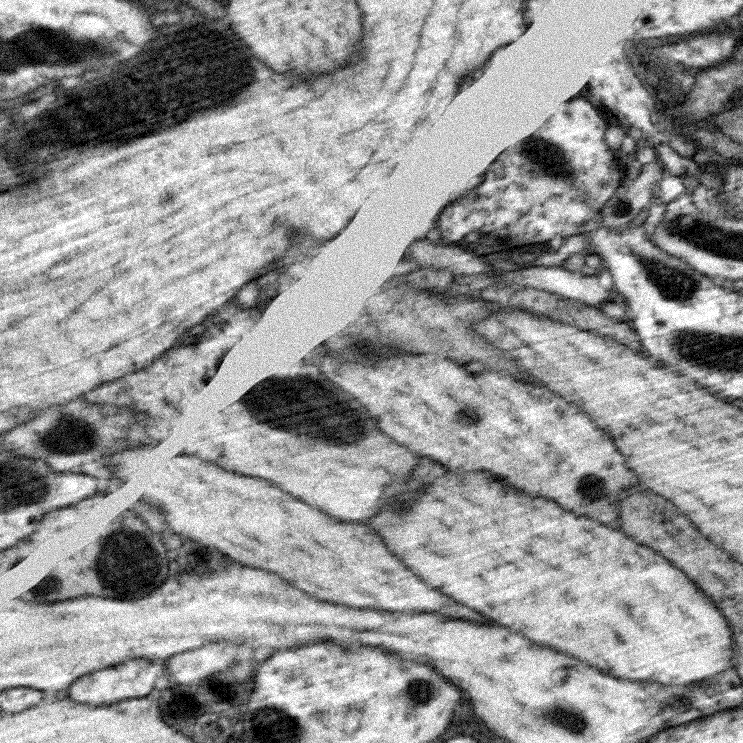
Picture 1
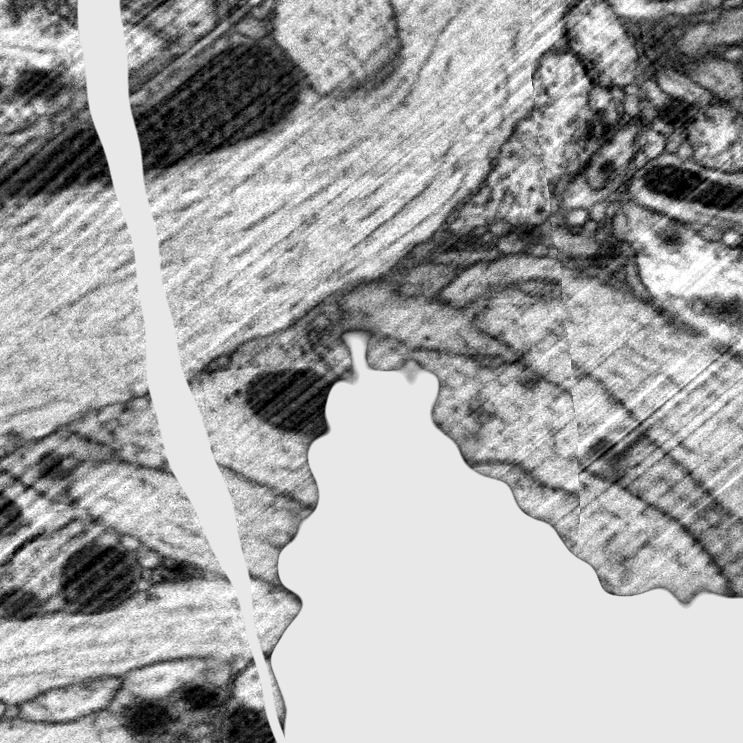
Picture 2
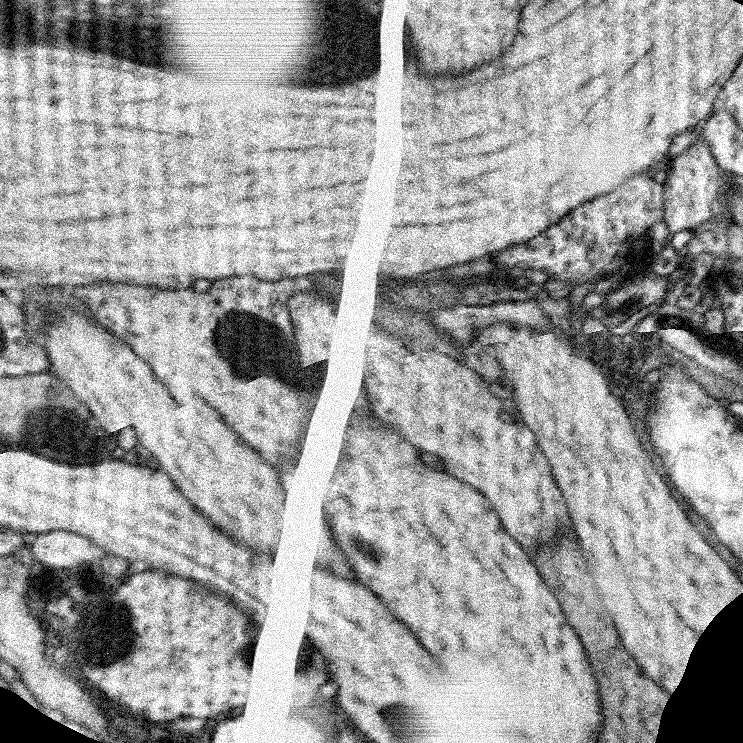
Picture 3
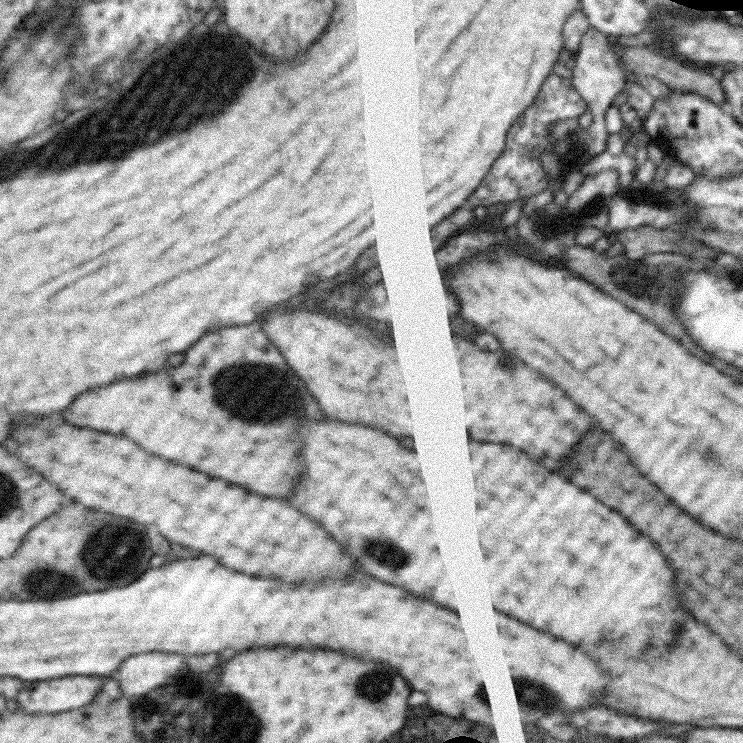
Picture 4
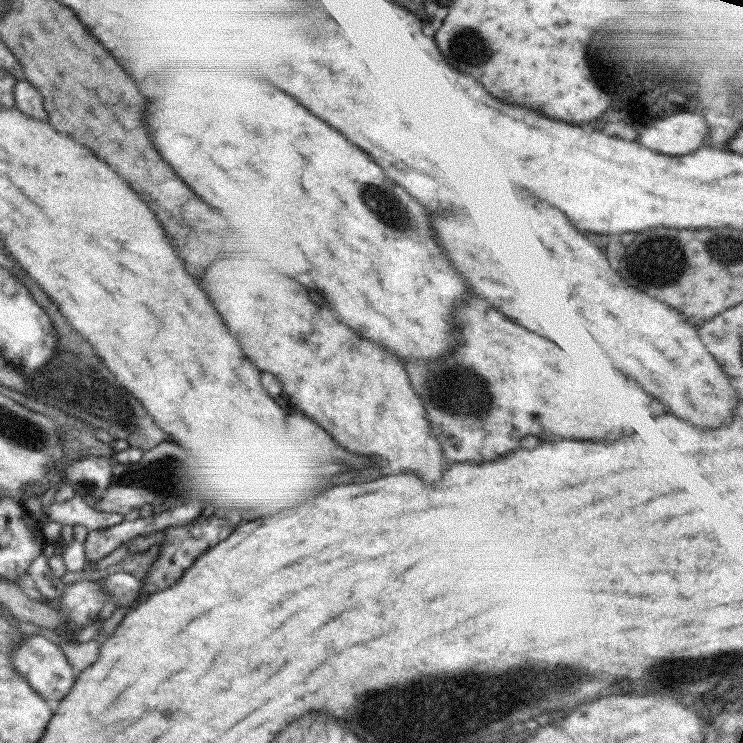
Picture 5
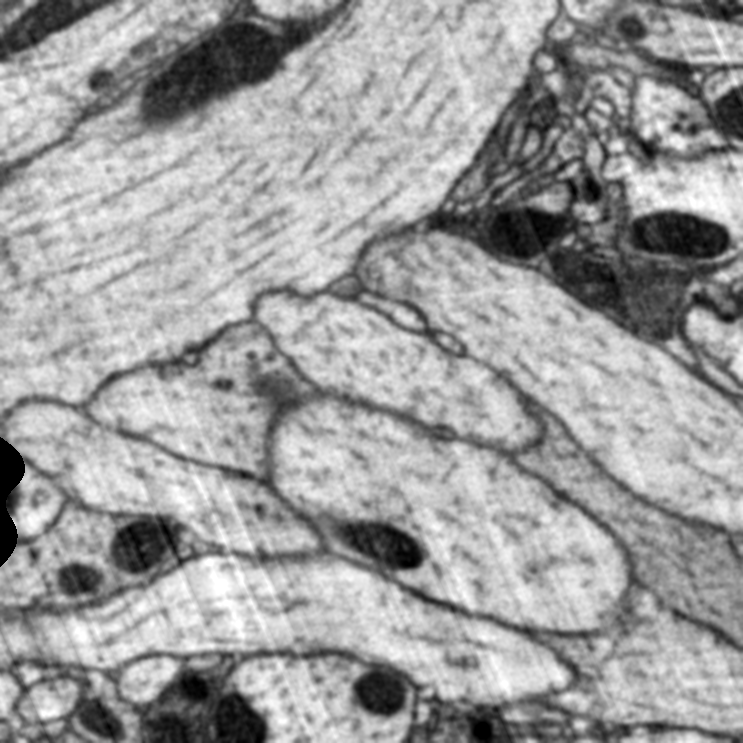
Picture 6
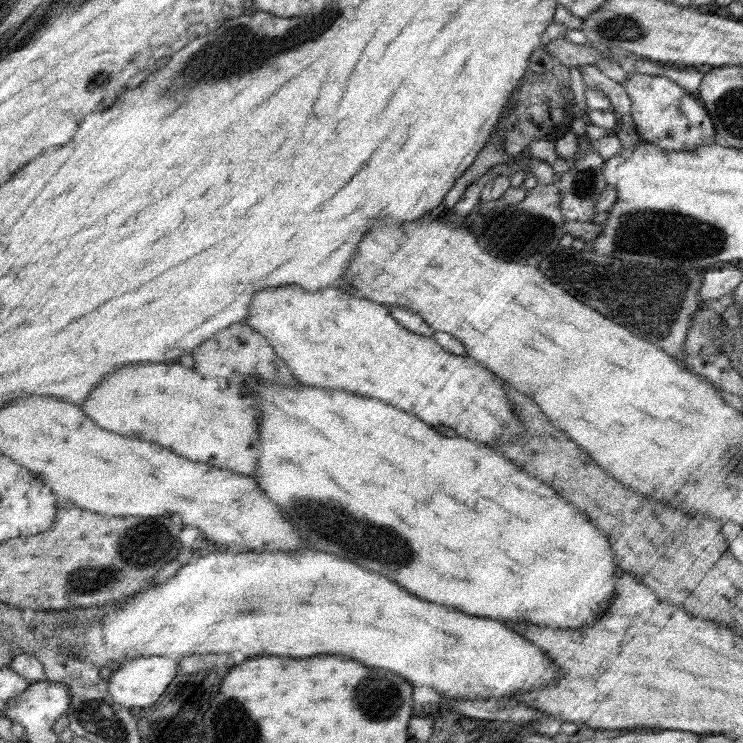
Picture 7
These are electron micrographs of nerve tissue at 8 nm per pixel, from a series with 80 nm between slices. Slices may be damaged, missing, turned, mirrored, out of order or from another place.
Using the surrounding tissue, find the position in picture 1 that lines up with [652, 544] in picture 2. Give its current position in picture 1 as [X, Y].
[639, 581]

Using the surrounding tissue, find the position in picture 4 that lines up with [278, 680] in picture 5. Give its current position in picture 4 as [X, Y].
[341, 62]

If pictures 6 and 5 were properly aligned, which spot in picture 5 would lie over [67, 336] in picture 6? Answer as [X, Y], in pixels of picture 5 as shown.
[647, 496]

